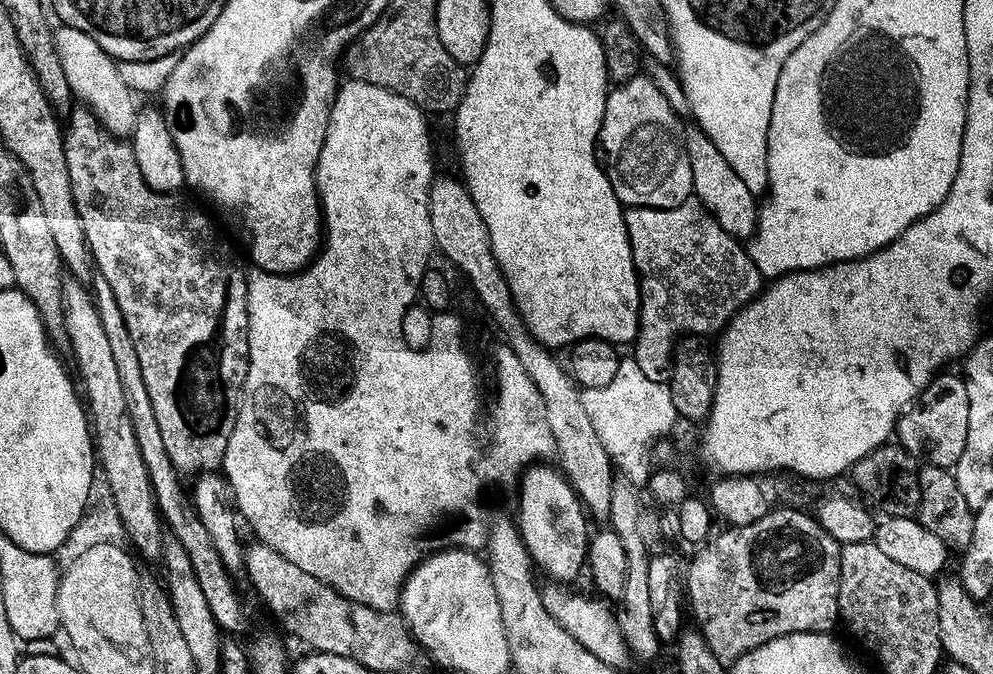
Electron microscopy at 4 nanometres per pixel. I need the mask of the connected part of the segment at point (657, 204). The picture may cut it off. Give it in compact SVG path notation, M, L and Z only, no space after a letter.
M647 74L617 83L609 91L598 148L610 186L621 205L628 208L678 208L689 203L693 191L688 150L682 136L676 133L676 120L667 94Z

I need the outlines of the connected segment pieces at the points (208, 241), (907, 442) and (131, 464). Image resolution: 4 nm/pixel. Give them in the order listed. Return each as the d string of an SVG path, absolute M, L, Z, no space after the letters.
M81 106L82 108L73 107L71 111L67 113L68 124L66 120L66 127L63 129L62 135L64 137L64 154L65 154L65 164L66 170L69 171L69 180L70 186L72 187L72 196L75 200L76 209L80 213L82 230L84 231L84 240L87 244L87 251L90 253L90 256L93 256L96 259L96 268L98 271L104 275L104 280L108 283L108 288L112 291L112 296L116 299L116 308L120 311L120 316L124 319L124 328L126 331L126 339L130 342L134 342L134 349L136 354L138 354L138 362L142 370L142 378L146 384L146 391L150 396L150 406L154 410L154 418L158 422L158 430L161 431L162 436L162 446L166 448L166 454L169 455L170 462L172 467L176 469L177 473L184 474L184 472L192 472L191 474L199 474L202 472L210 472L221 467L222 461L224 459L224 451L228 445L228 439L230 434L234 430L236 425L236 410L240 406L240 395L244 391L244 379L248 373L248 282L245 276L245 273L242 271L240 273L240 268L238 265L232 261L232 256L228 253L228 248L226 245L220 241L221 233L218 231L218 228L208 228L208 221L213 217L210 215L208 219L204 220L206 216L196 216L196 211L193 210L191 203L185 202L184 204L180 200L175 200L177 197L175 195L166 193L166 192L156 192L148 183L142 178L140 173L140 167L136 165L136 157L132 155L131 147L123 139L117 138L112 135L111 132L108 132L107 129L96 119L95 114L89 110L87 107Z
M959 375L939 376L929 380L914 403L900 413L894 436L899 447L906 449L917 461L934 468L952 470L958 458L962 458L962 450L966 450L968 399Z
M69 278L63 281L61 306L62 325L64 324L64 332L68 335L68 344L72 347L82 390L88 402L87 415L97 463L106 472L129 543L133 543L146 559L157 561L162 555L164 541L162 520L155 506L149 474L134 437L125 392L122 390L121 379L118 378L118 370L112 358L110 342L113 337L104 329L104 324L100 321L100 312L96 309L91 294L78 281Z

